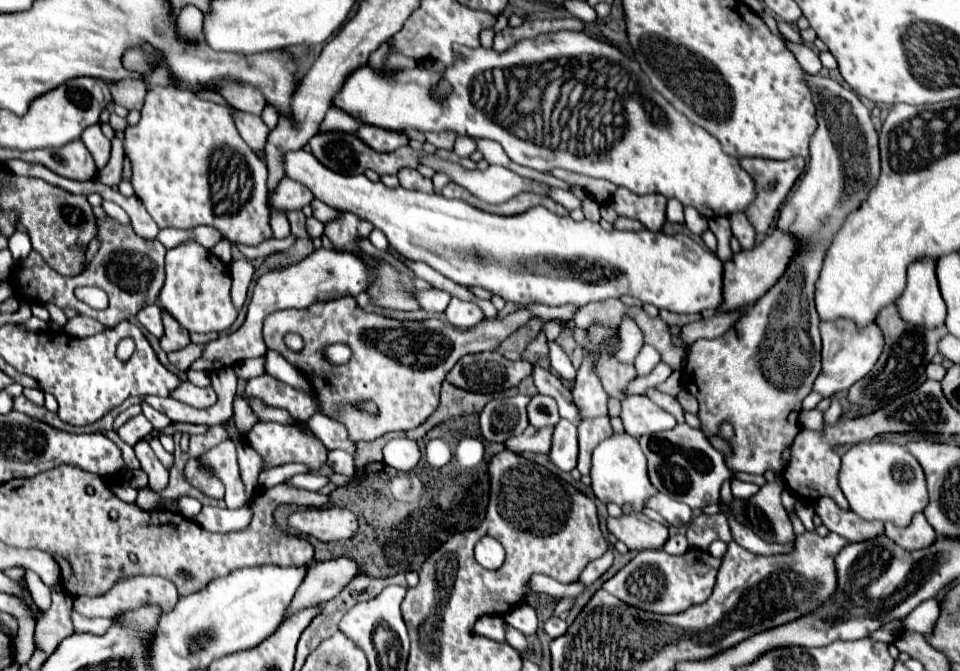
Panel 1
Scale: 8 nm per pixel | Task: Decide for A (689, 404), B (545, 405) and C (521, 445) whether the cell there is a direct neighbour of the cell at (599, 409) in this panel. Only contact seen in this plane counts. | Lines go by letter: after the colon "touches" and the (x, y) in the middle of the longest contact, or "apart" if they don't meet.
A: apart
B: apart
C: apart

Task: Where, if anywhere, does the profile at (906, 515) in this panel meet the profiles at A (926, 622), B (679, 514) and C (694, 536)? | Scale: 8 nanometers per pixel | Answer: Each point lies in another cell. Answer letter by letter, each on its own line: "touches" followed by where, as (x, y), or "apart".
A: apart
B: apart
C: apart

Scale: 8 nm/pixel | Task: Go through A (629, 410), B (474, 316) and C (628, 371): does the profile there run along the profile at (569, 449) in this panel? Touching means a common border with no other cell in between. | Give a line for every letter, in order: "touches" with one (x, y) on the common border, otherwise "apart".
A: apart
B: apart
C: apart

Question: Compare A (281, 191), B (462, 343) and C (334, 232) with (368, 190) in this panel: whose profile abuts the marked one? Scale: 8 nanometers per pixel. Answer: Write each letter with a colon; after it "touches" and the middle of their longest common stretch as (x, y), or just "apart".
A: touches (302, 184)
B: touches (551, 305)
C: touches (359, 217)

